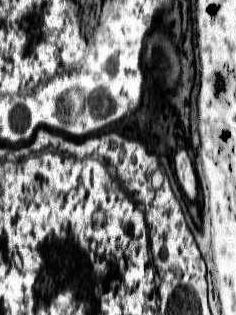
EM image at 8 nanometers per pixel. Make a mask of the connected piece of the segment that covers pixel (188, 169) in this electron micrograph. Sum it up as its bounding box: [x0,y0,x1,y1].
[174,147,198,201]

